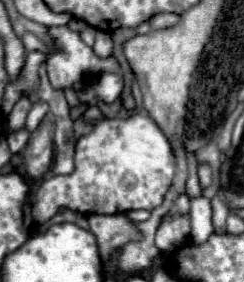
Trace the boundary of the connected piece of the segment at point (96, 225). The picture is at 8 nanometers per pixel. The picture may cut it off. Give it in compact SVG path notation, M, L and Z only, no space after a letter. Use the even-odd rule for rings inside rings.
M90 215L90 231L96 237L98 253L102 263L110 261L110 253L128 241L140 239L140 233L134 229L134 223L124 215Z

